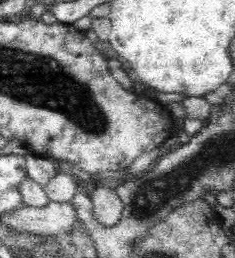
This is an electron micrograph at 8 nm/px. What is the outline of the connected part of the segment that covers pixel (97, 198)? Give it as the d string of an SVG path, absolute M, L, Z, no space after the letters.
M97 187L88 197L90 218L100 221L104 226L114 226L123 213L123 202L120 200L115 188L106 189Z

